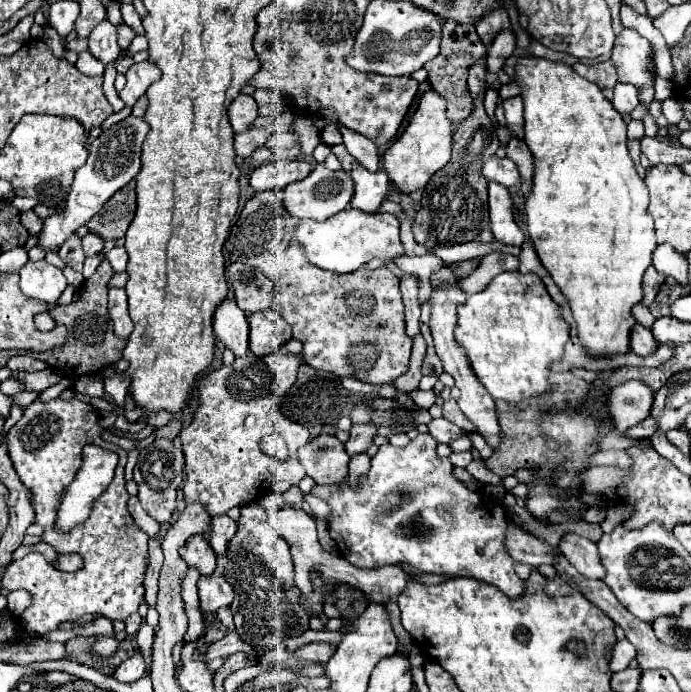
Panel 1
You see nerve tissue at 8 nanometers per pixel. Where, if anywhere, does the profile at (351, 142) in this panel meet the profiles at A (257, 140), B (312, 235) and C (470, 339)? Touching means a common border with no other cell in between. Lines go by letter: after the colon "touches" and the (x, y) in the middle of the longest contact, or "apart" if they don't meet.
A: apart
B: apart
C: apart

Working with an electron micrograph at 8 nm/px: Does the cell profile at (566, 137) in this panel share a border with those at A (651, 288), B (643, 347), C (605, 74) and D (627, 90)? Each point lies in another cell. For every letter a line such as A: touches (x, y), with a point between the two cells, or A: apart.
A: touches (641, 282)
B: touches (628, 337)
C: touches (585, 78)
D: touches (615, 109)

